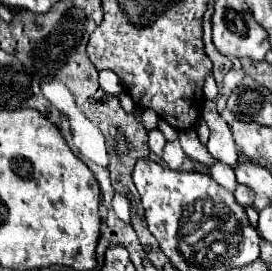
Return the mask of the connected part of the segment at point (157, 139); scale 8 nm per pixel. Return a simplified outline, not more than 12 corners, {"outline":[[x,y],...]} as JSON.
{"outline":[[160,129],[148,133],[150,151],[164,155],[166,139]]}

